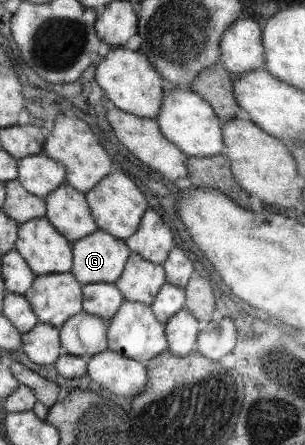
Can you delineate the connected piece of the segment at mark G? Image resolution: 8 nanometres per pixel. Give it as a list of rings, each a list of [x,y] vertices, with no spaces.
[[[95,229],[86,237],[71,242],[70,273],[79,284],[114,283],[122,273],[130,250],[124,241]]]

